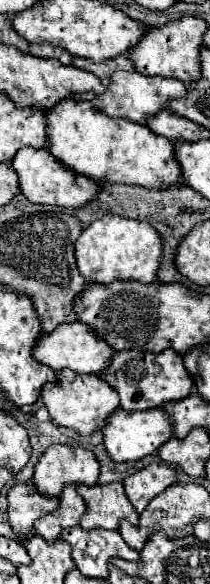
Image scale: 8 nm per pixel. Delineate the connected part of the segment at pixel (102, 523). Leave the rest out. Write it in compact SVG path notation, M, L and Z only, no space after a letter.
M107 483L107 485L77 485L77 493L85 499L87 511L81 517L79 525L83 529L117 529L121 519L129 523L137 523L139 515L135 507L129 503L123 483Z

